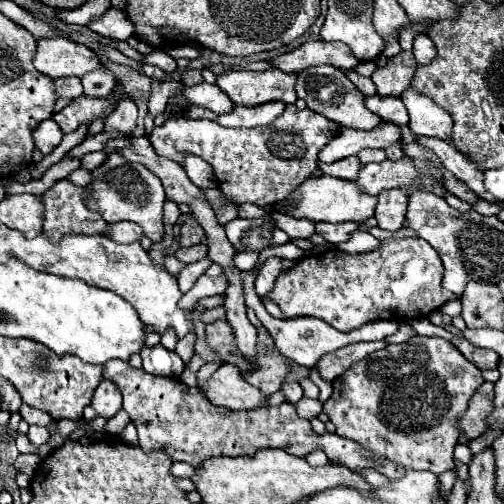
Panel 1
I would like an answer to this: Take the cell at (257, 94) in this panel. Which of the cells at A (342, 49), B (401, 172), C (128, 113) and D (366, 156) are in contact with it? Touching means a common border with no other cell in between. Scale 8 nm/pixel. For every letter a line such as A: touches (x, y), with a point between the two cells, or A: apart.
A: touches (283, 71)
B: apart
C: apart
D: apart

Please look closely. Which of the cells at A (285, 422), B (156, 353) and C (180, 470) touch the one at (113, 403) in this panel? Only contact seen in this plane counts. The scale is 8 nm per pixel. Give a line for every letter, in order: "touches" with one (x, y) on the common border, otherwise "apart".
A: touches (117, 388)
B: apart
C: apart

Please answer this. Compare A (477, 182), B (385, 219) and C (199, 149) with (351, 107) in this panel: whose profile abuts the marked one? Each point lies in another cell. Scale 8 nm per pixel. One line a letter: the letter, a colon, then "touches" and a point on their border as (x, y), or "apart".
A: apart
B: apart
C: touches (324, 116)

